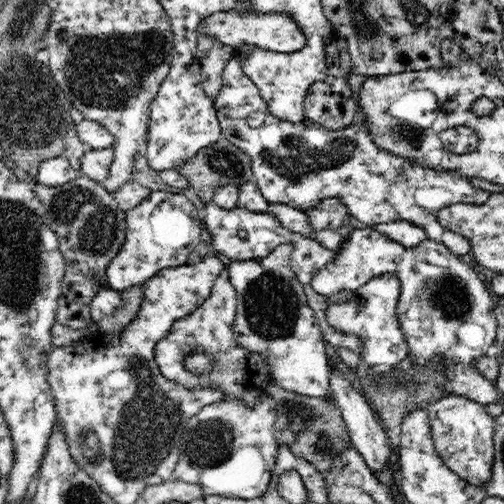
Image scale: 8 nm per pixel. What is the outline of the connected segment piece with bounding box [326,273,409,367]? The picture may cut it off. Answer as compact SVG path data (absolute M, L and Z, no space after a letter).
M388 273L374 278L354 291L348 302L328 306L326 321L332 328L342 332L342 335L354 335L356 339L360 339L362 350L359 356L367 365L393 367L409 356L408 345L397 318L400 294L400 281L394 275Z

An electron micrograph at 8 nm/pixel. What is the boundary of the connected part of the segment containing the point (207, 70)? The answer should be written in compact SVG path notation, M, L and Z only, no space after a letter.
M214 40L212 48L197 61L201 65L203 91L210 100L216 100L222 90L223 68L233 58L233 49L219 40Z

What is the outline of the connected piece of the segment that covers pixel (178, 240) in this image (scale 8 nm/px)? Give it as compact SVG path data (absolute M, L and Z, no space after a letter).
M154 191L136 208L126 211L126 240L118 255L106 268L111 289L118 292L143 285L156 276L160 269L186 265L190 252L200 242L204 230L201 216L190 216L180 204L180 196L168 191Z

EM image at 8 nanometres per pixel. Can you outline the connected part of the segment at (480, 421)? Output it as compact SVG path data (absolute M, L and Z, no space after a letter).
M448 394L432 402L425 411L435 449L444 464L473 486L490 482L494 466L495 418L486 412L485 406L457 394Z

